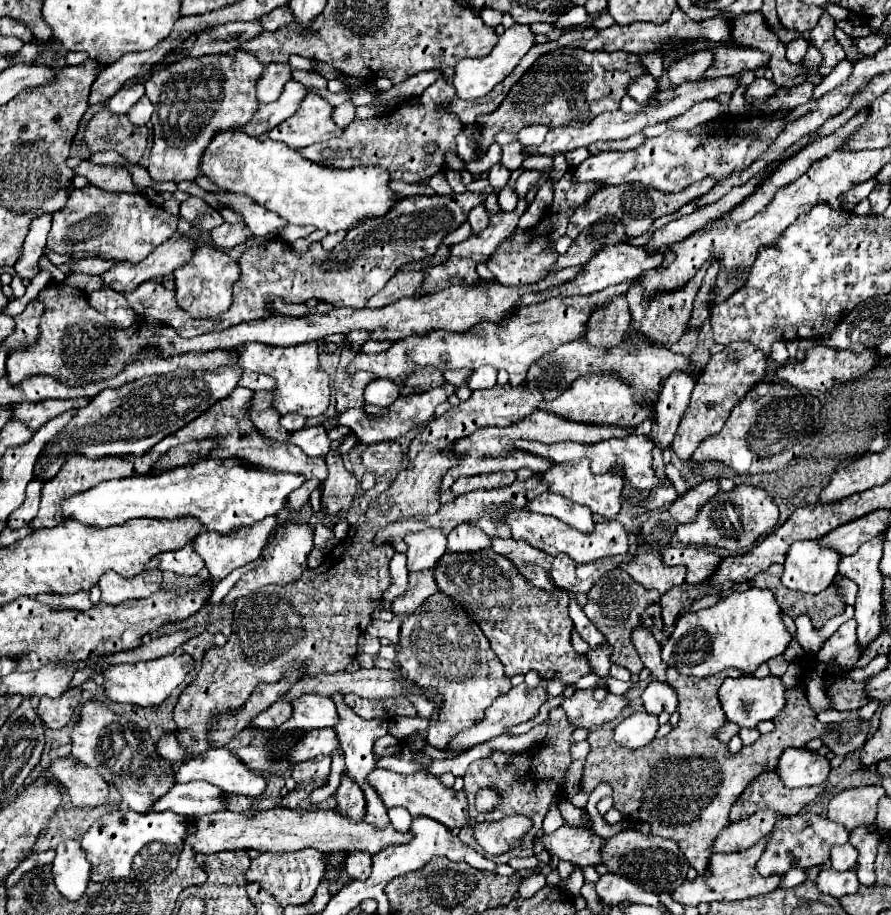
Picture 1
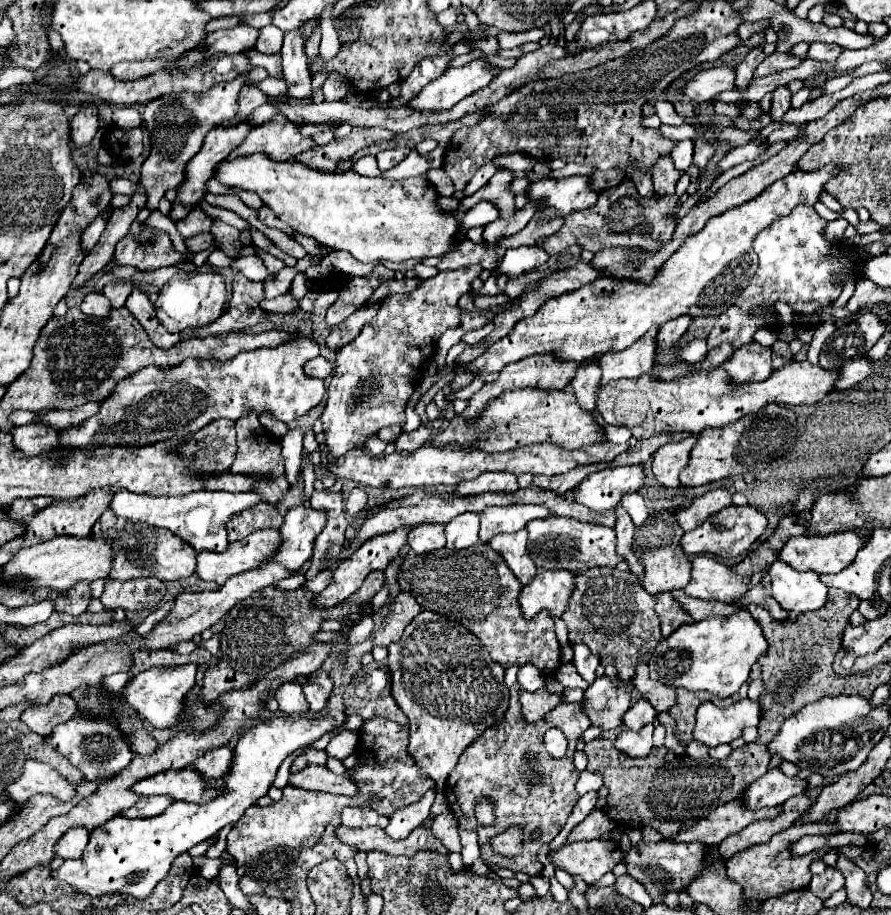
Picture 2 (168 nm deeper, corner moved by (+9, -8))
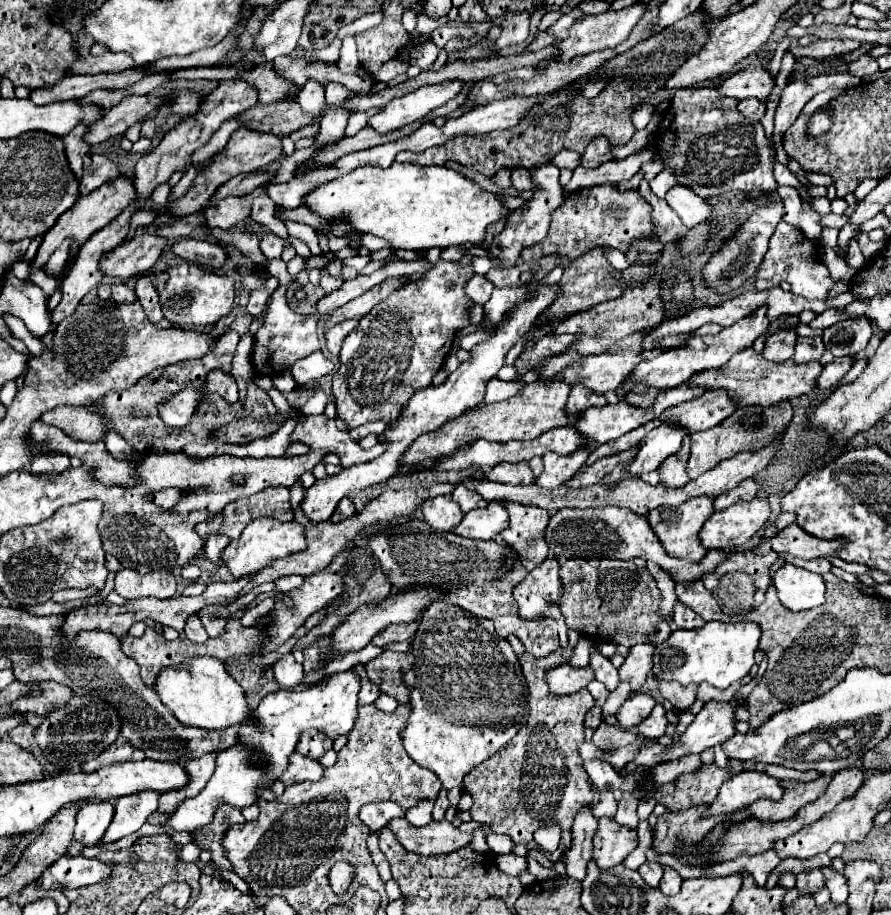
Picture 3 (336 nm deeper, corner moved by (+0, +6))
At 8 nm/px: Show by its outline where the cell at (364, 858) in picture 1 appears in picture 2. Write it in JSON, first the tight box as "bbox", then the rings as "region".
{"bbox":[355,852,371,894],"region":[[[357,852],[355,854],[355,864],[359,868],[359,880],[361,880],[361,892],[363,894],[371,894],[371,888],[369,888],[369,876],[367,876],[367,862],[365,862],[365,852]]]}

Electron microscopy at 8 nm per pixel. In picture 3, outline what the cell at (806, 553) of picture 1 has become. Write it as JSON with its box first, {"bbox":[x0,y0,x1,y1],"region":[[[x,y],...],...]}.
{"bbox":[774,564,826,612],"region":[[[784,564],[774,574],[774,588],[782,606],[790,612],[810,610],[826,602],[826,586],[822,576],[794,564]]]}

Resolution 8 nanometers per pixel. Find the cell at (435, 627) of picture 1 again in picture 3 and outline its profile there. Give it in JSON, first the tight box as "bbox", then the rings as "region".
{"bbox":[402,602,528,790],"region":[[[434,602],[418,622],[418,634],[412,644],[416,658],[414,668],[404,676],[404,682],[412,686],[410,704],[412,714],[402,740],[408,756],[422,768],[434,772],[446,790],[462,784],[472,768],[490,758],[496,750],[506,746],[510,738],[528,720],[528,686],[520,668],[520,662],[512,646],[500,638],[490,620],[470,616],[460,606],[448,602]]]}

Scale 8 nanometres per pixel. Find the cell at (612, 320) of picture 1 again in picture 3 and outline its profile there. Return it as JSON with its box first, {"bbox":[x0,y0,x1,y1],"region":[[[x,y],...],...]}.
{"bbox":[566,384,606,414],"region":[[[574,384],[568,402],[566,402],[566,412],[570,414],[580,414],[590,406],[606,406],[606,398],[602,394],[594,394],[588,388],[582,388],[582,384]]]}

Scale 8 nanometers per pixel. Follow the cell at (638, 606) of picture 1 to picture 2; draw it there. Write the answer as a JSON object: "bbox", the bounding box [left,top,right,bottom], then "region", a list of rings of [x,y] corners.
{"bbox":[563,568,661,682],"region":[[[589,568],[575,578],[575,592],[563,622],[569,628],[571,644],[583,642],[599,656],[603,666],[615,666],[623,682],[635,674],[637,662],[647,662],[661,640],[659,618],[655,612],[655,598],[641,588],[635,574],[619,568]]]}

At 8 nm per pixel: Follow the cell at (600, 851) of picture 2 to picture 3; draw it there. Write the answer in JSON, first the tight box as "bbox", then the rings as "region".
{"bbox":[594,818,638,868],"region":[[[600,818],[594,834],[594,860],[600,868],[614,868],[638,846],[636,830],[622,826],[610,818]]]}

